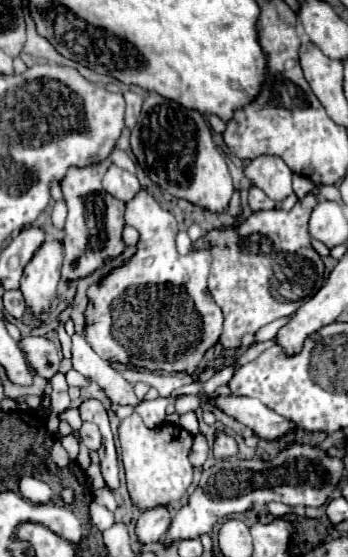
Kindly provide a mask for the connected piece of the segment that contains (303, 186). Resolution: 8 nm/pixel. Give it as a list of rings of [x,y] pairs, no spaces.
[[[295,175],[295,177],[293,177],[293,191],[295,191],[295,195],[297,195],[299,199],[305,197],[311,189],[313,189],[313,183],[311,183],[307,177],[301,177],[301,175]]]

